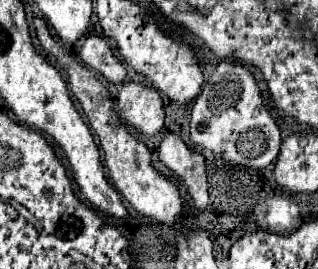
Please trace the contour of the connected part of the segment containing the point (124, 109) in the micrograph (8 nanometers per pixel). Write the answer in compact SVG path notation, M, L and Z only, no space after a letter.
M128 82L122 86L116 102L126 126L138 130L146 138L164 132L164 106L154 88Z

